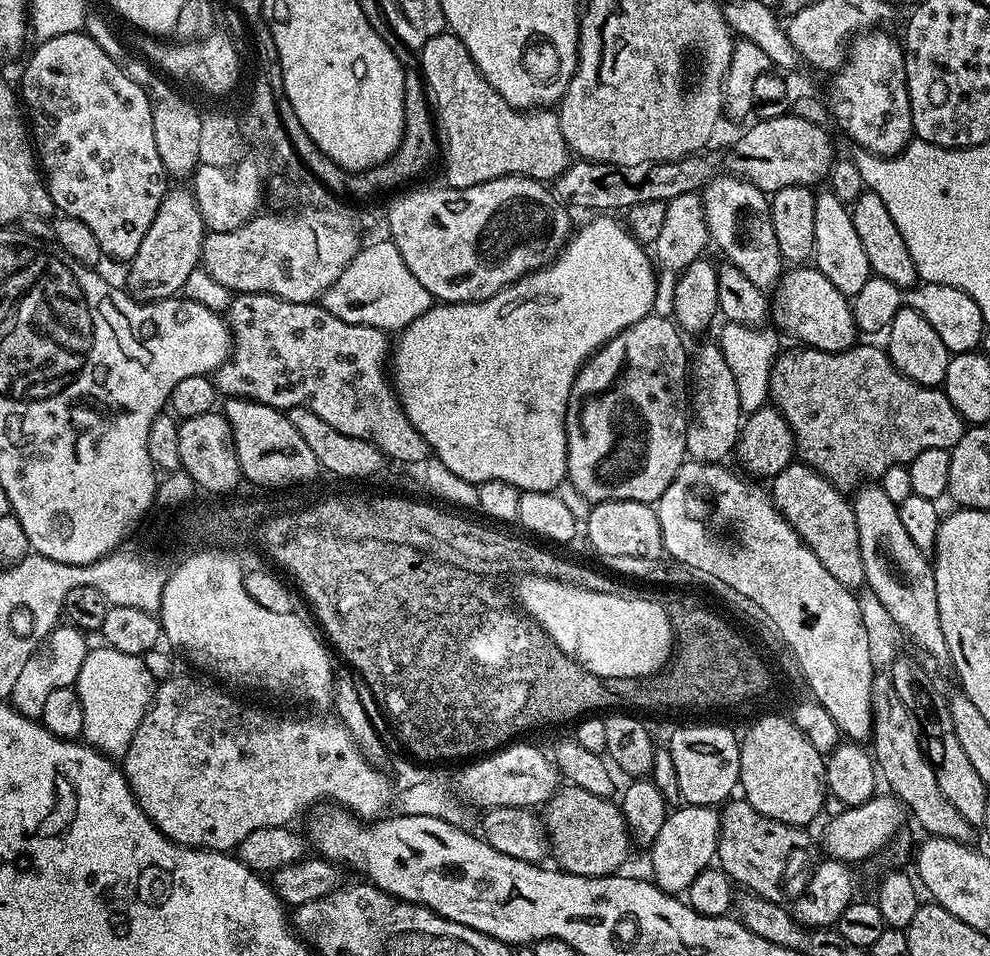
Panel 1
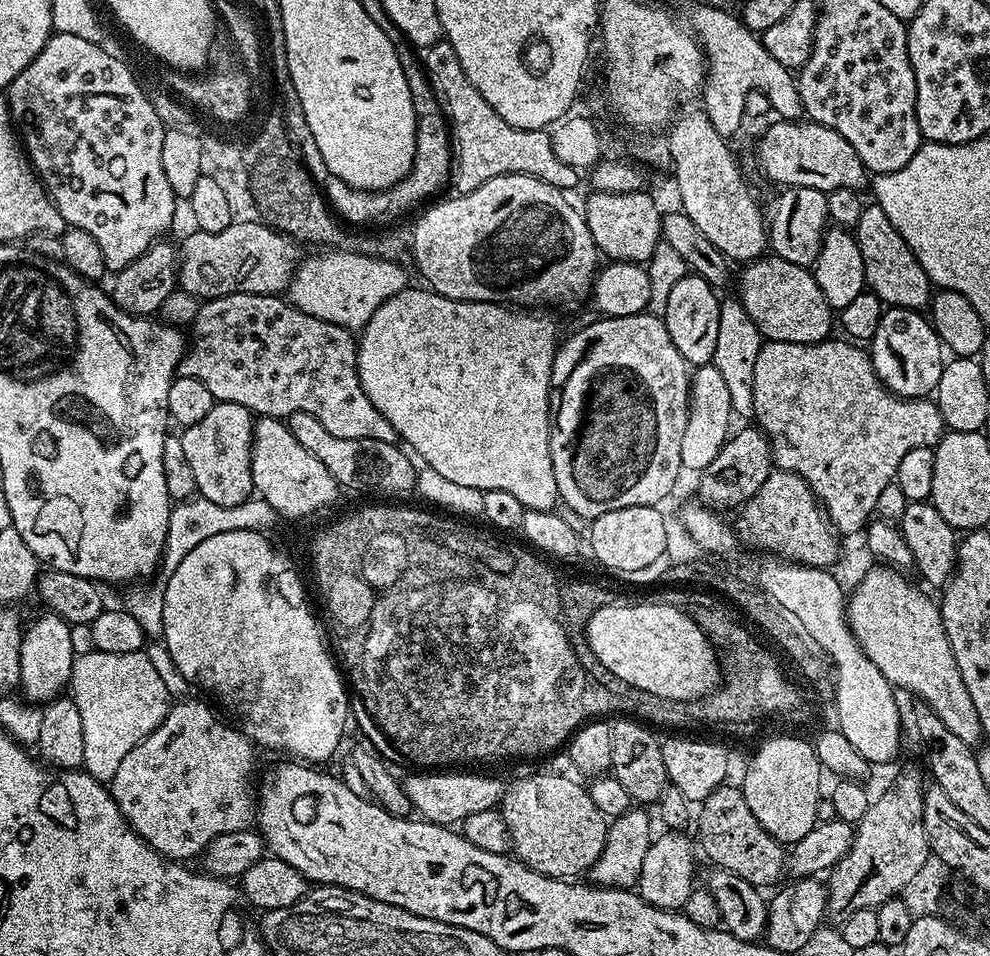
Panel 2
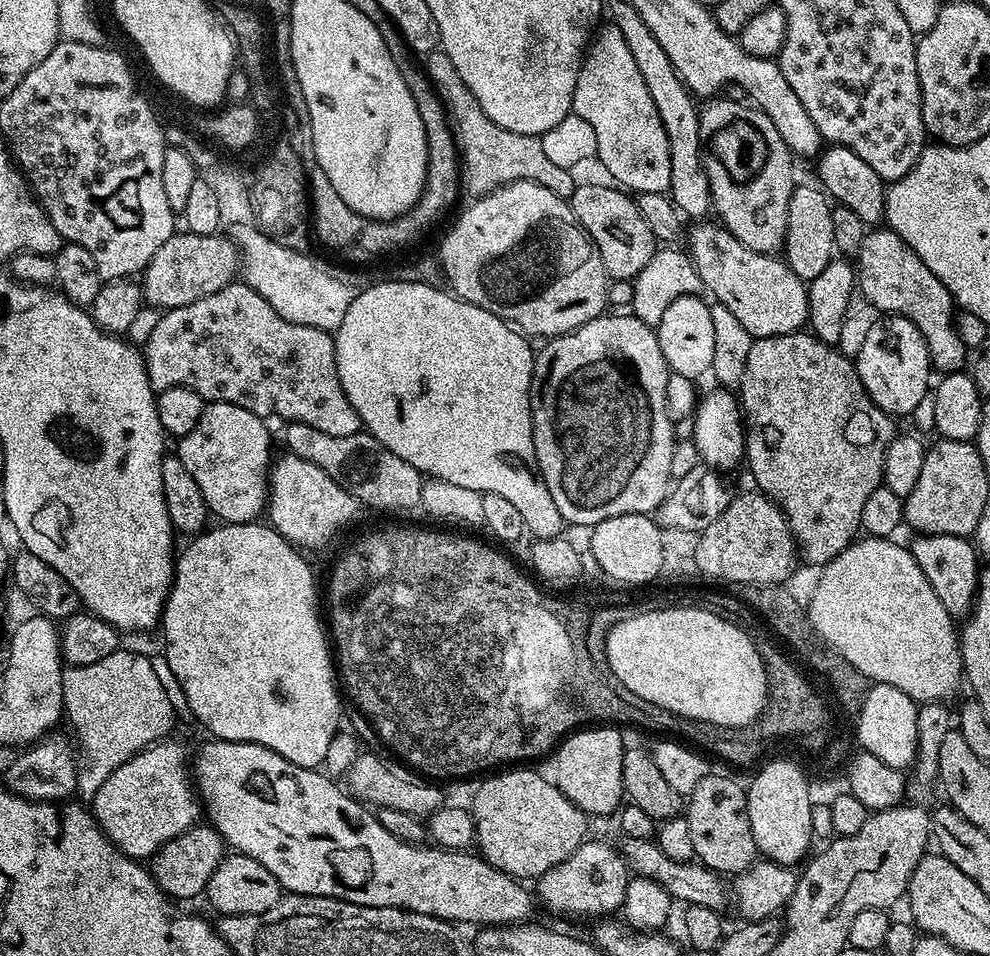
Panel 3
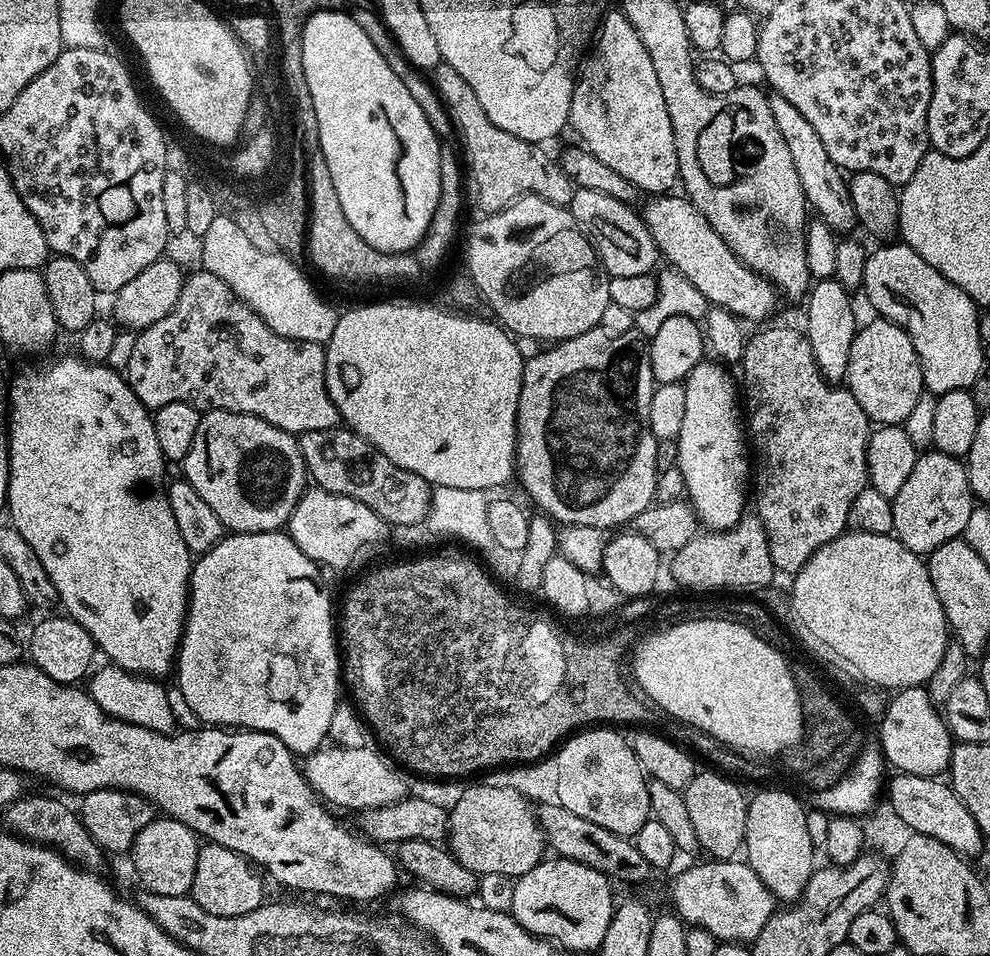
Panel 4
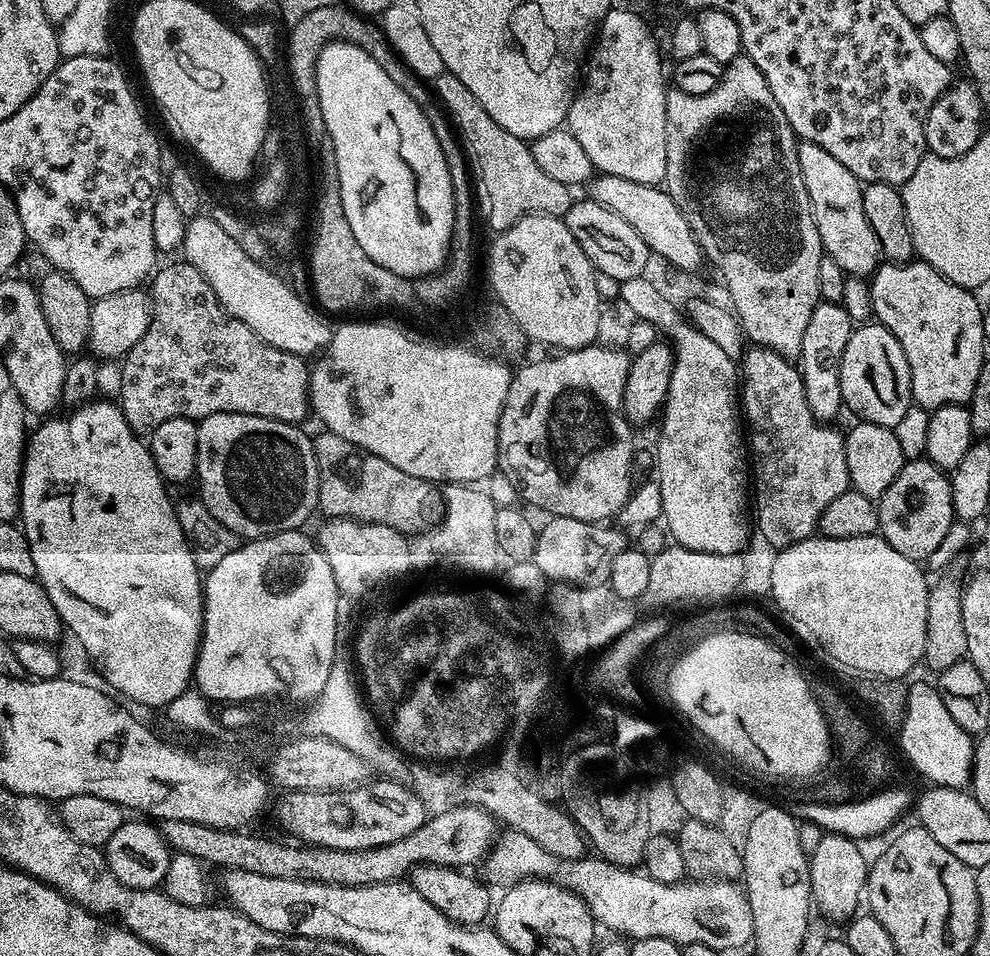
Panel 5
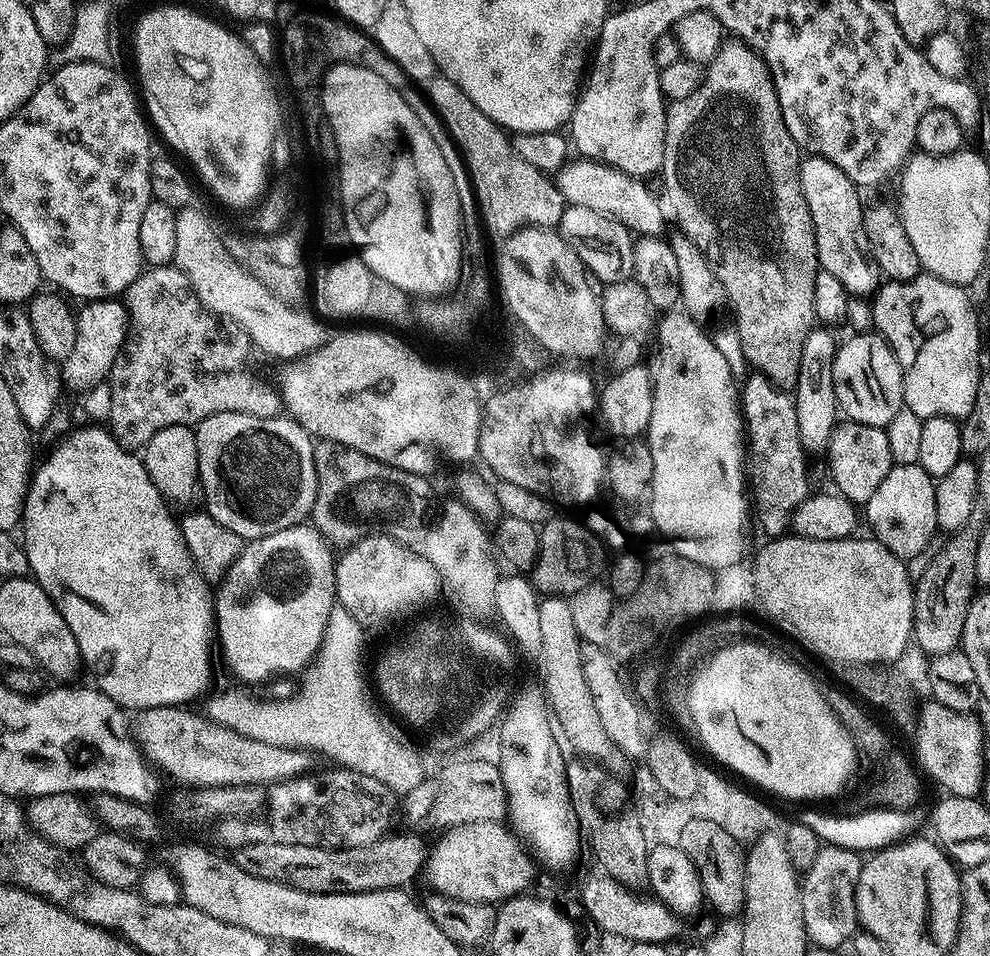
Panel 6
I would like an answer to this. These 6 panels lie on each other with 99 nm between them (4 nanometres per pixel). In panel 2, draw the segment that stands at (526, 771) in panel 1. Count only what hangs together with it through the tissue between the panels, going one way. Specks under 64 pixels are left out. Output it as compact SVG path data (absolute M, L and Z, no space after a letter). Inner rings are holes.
M420 770L415 773L417 776L403 777L404 792L423 819L432 824L456 826L470 814L478 814L478 810L496 808L504 799L505 781L495 780L492 776L475 776L472 772L475 771Z

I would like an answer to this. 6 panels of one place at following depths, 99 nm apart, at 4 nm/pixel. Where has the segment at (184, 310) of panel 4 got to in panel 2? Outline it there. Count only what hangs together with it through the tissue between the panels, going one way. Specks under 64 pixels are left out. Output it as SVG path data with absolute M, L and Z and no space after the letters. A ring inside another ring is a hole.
M235 292L213 300L203 301L198 314L192 320L190 331L192 331L192 336L190 332L190 343L187 345L184 357L180 359L179 375L186 378L198 378L198 382L205 384L206 390L210 390L210 394L218 402L234 402L257 417L287 418L295 412L314 414L314 418L318 418L318 422L322 422L322 426L326 426L326 430L330 430L330 434L334 434L337 438L374 438L391 444L397 443L398 437L394 426L390 426L390 422L386 422L386 418L382 418L382 414L378 414L374 402L370 402L370 398L366 398L366 394L362 390L362 382L358 378L358 366L356 365L358 340L349 329L326 322L322 318L314 318L310 314L298 310L287 299L276 294L263 296L257 292Z

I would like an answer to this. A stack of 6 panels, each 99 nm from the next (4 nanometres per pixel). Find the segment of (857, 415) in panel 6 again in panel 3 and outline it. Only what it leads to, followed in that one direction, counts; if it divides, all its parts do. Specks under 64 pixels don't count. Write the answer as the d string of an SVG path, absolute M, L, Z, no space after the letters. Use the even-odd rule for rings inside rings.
M884 314L879 317L881 320L877 324L872 324L868 328L868 333L864 336L864 341L860 344L860 349L854 355L854 363L858 370L858 378L862 378L862 386L866 394L880 409L887 412L893 418L911 417L914 408L920 400L930 392L932 386L932 367L929 358L929 347L918 326L910 318Z

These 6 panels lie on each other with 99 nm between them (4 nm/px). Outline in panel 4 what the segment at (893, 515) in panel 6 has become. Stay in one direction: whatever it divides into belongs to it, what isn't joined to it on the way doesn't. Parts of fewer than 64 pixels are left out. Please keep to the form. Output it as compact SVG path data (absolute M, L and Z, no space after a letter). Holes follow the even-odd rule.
M921 451L914 462L914 470L910 470L902 490L898 490L891 501L894 510L892 532L911 552L927 554L946 542L961 539L974 507L964 460L945 452Z

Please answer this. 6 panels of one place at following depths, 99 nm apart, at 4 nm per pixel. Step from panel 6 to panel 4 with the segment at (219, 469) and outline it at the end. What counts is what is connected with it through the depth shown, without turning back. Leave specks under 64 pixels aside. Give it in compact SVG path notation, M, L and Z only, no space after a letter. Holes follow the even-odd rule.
M205 412L201 415L194 442L190 442L182 468L183 479L188 480L198 494L202 494L210 510L218 514L218 522L222 522L229 533L281 531L310 484L300 441L293 433L270 426L270 422L257 416L237 412Z

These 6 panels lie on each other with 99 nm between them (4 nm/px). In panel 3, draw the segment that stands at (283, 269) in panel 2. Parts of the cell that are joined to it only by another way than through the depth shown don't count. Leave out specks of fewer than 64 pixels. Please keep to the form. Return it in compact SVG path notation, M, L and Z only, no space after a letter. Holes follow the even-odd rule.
M180 230L169 240L162 242L162 246L158 246L158 254L154 254L152 261L144 269L143 299L151 307L161 310L186 306L233 283L241 268L240 250L227 235L199 236Z

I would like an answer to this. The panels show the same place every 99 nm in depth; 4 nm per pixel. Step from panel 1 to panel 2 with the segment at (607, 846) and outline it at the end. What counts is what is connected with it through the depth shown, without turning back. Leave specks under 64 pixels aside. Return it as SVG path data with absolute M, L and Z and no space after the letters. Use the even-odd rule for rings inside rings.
M524 776L509 783L498 811L508 827L515 859L550 878L583 877L580 875L592 869L606 846L609 821L603 810L594 806L587 787L568 776Z

